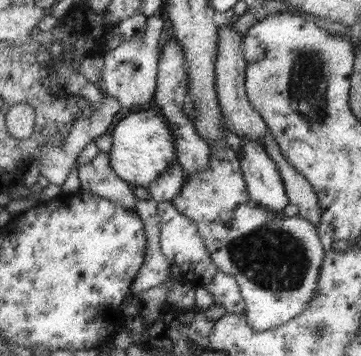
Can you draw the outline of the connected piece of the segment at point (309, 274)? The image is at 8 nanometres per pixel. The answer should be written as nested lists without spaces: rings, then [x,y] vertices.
[[[226,138],[209,144],[209,147],[211,147],[211,152],[209,152],[207,168],[201,168],[201,172],[187,176],[172,203],[181,214],[197,224],[211,262],[221,272],[233,276],[239,285],[245,303],[247,324],[255,332],[273,330],[289,322],[297,314],[301,314],[313,300],[317,292],[319,270],[325,257],[324,247],[317,227],[313,223],[298,215],[287,217],[283,211],[275,212],[275,210],[263,208],[261,204],[251,200],[238,164],[238,156],[227,145]]]

